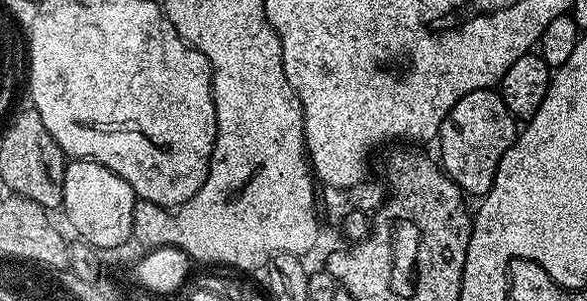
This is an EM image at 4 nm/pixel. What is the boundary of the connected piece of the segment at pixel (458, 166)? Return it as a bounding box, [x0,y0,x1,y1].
[437,89,517,196]

